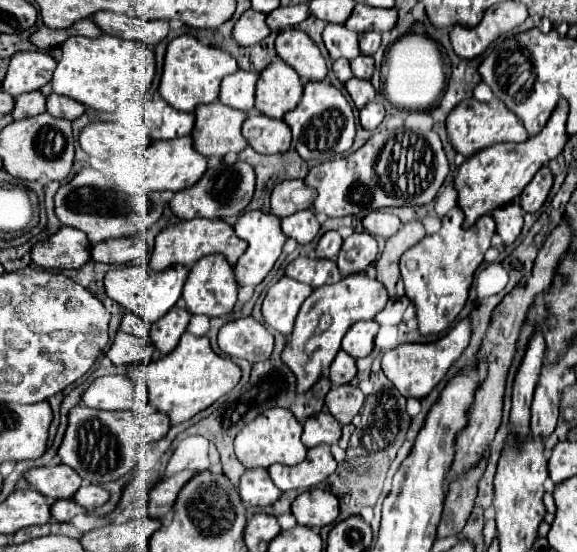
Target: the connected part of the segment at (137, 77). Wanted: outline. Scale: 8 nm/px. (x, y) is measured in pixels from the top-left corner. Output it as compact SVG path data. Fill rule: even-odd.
M73 36L61 46L61 60L53 74L53 92L73 98L93 110L113 112L121 102L133 96L143 96L155 78L155 52L135 40L123 40L117 36L85 38Z

